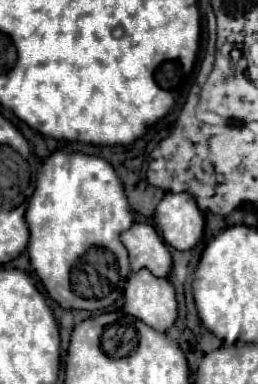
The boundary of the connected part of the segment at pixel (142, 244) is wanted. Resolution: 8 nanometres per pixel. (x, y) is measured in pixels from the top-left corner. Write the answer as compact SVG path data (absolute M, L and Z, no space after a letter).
M133 223L121 233L121 243L129 251L131 271L149 269L155 277L167 277L171 271L171 253L153 225Z

